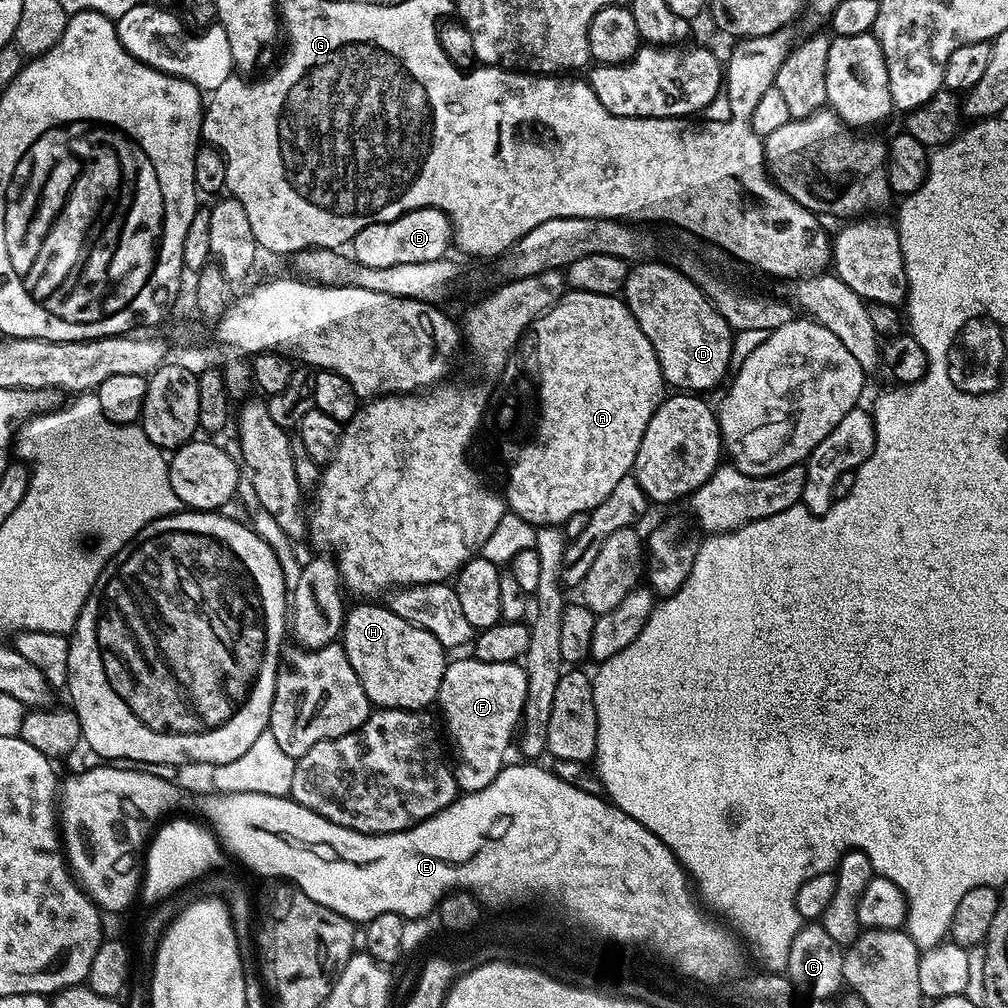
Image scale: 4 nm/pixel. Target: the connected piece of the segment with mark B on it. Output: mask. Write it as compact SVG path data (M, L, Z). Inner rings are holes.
M419 208L390 222L371 224L350 241L350 256L356 264L370 267L406 266L410 262L434 262L445 259L448 243L454 240L452 223L437 208Z

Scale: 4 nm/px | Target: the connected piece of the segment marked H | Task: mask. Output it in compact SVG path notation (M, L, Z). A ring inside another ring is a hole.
M360 602L357 608L347 609L342 629L342 647L362 690L366 690L369 705L381 708L411 708L424 710L428 703L435 701L440 694L442 678L446 667L446 649L440 645L438 638L394 614L380 602Z

